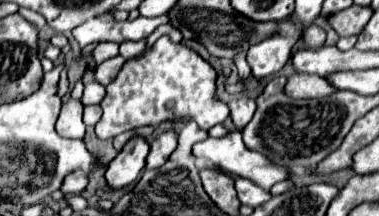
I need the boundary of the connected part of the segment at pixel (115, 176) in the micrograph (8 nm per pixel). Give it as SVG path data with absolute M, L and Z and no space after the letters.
M142 136L130 138L124 144L124 148L118 152L118 156L106 168L108 186L118 190L118 188L134 182L146 164L148 150L150 150L150 146Z

